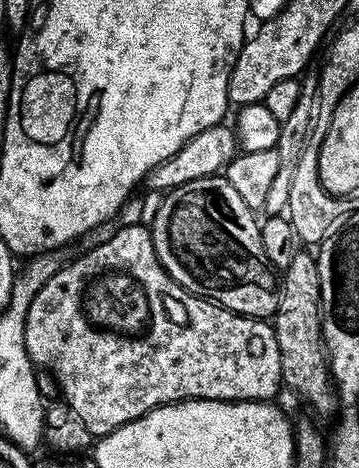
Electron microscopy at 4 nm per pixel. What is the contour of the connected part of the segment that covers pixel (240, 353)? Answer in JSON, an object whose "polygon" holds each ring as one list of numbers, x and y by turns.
{"polygon":[[143,224,127,226,117,232,109,242,102,243,96,249,76,255,70,262,57,270,57,274,41,287,32,305,29,306,24,328,25,350,36,369,48,368,55,375,59,388,63,391,62,399,73,408,81,418,92,437,102,438,113,430,141,418,162,404,177,404,181,400,262,400,271,402,276,399,279,388,284,387,281,374,281,350,277,350,277,338,274,327,266,319,242,316,228,308,222,308,214,300,196,296,187,292,175,279,163,269,153,250,153,238,150,227]]}

